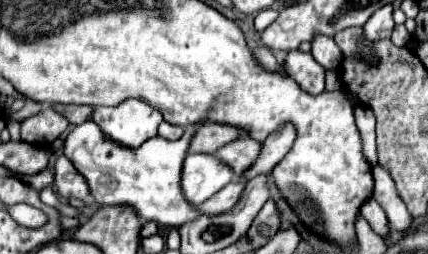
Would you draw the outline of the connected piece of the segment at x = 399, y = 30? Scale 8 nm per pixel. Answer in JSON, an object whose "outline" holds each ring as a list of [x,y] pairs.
{"outline":[[[395,25],[393,35],[391,35],[391,41],[393,41],[395,45],[407,45],[409,39],[411,39],[411,35],[409,35],[409,31],[405,29],[405,25]]]}

